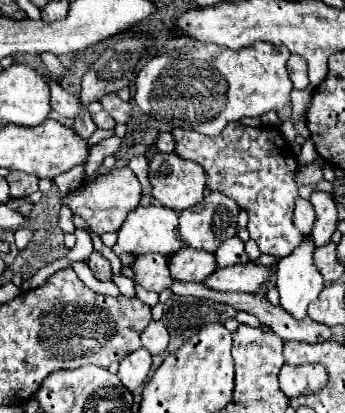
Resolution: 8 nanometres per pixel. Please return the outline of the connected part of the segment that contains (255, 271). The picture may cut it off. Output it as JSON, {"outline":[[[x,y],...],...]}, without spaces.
{"outline":[[[248,261],[244,265],[232,265],[226,269],[216,269],[204,283],[214,291],[258,291],[272,277],[272,267]]]}

